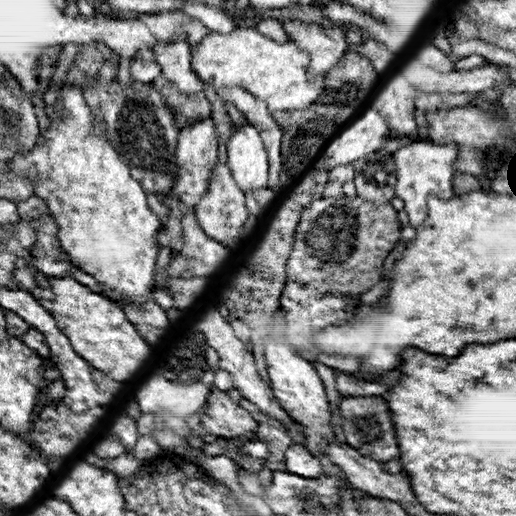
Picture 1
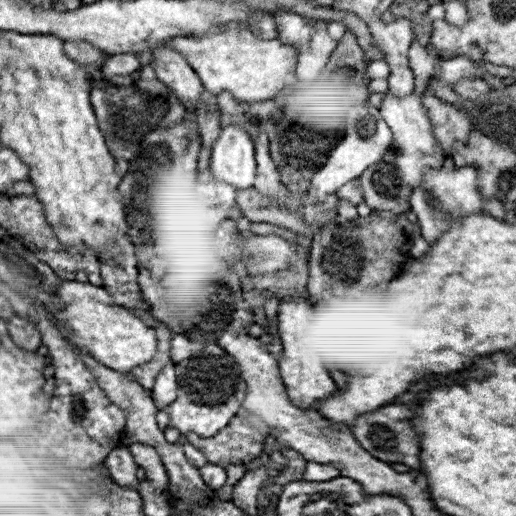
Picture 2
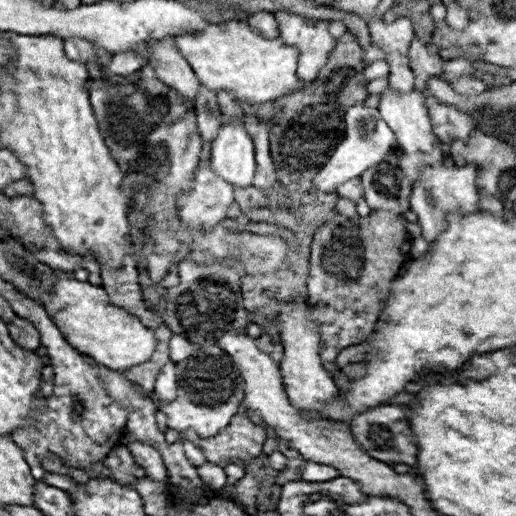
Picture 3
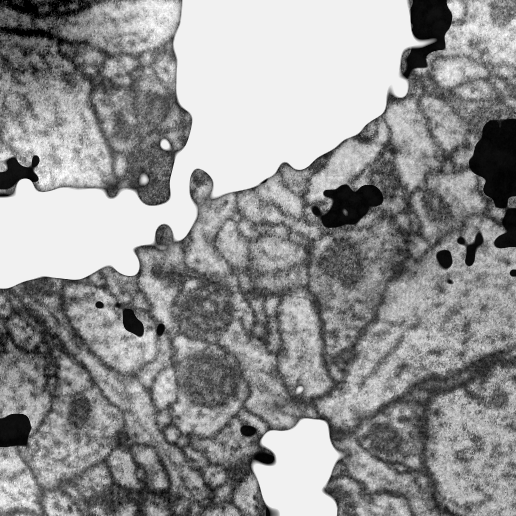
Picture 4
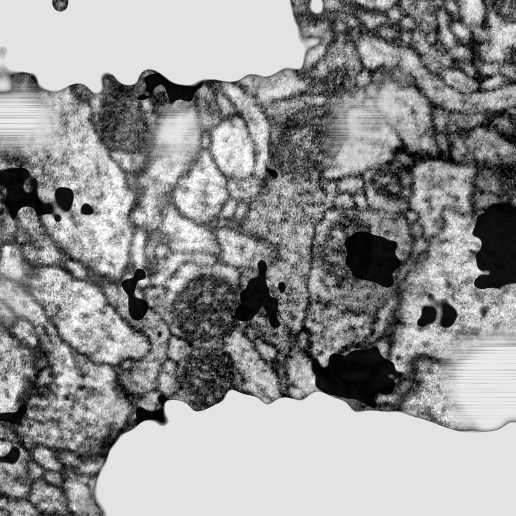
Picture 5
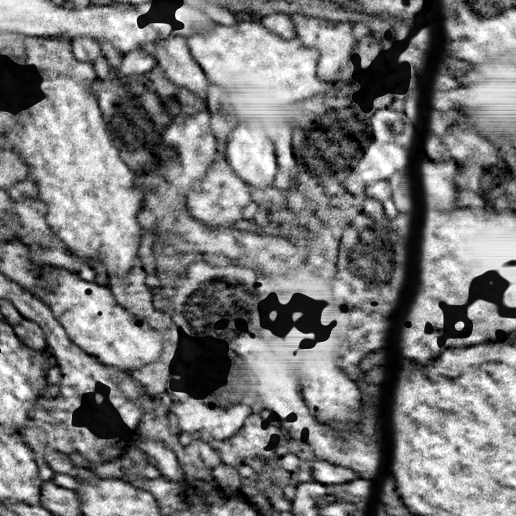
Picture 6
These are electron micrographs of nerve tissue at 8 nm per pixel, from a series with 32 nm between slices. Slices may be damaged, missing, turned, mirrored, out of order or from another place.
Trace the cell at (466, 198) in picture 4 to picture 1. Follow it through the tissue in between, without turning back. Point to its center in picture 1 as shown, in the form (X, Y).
(421, 169)

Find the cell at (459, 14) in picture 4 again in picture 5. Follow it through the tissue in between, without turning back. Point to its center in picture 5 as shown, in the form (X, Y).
(462, 33)

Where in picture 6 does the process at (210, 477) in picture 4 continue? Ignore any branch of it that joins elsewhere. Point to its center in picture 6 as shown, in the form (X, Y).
(229, 477)

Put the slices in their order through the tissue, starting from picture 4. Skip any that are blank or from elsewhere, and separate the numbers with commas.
4, 2, 3, 6, 5, 1

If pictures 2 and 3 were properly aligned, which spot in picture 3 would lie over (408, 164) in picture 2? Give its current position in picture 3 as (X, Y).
(408, 164)

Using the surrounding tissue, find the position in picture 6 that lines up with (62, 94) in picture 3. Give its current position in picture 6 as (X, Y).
(70, 95)

